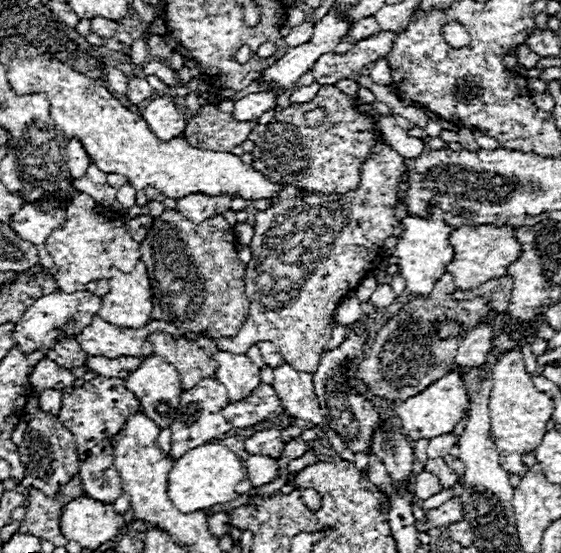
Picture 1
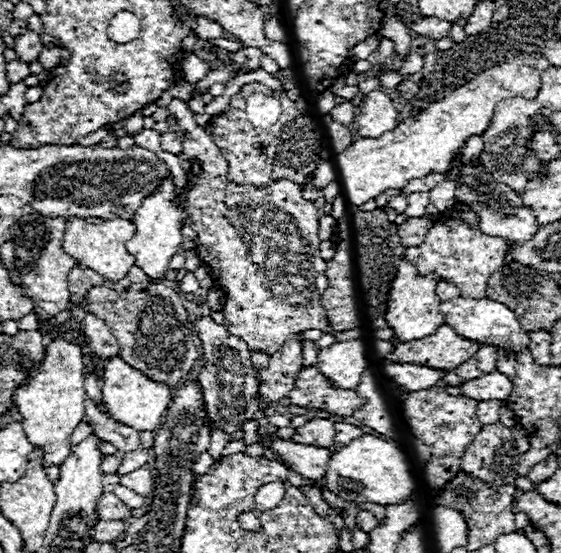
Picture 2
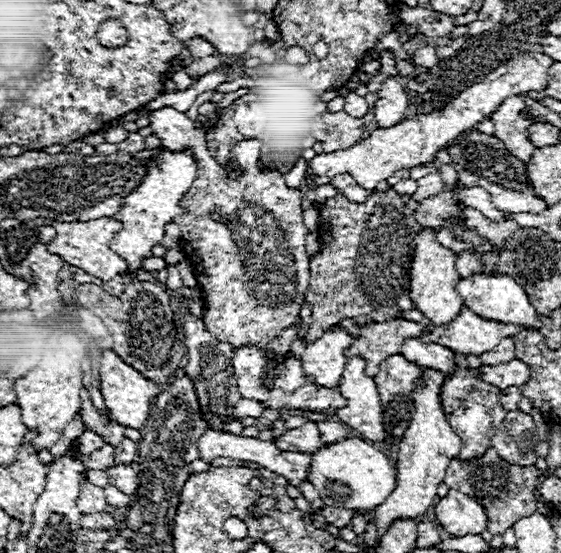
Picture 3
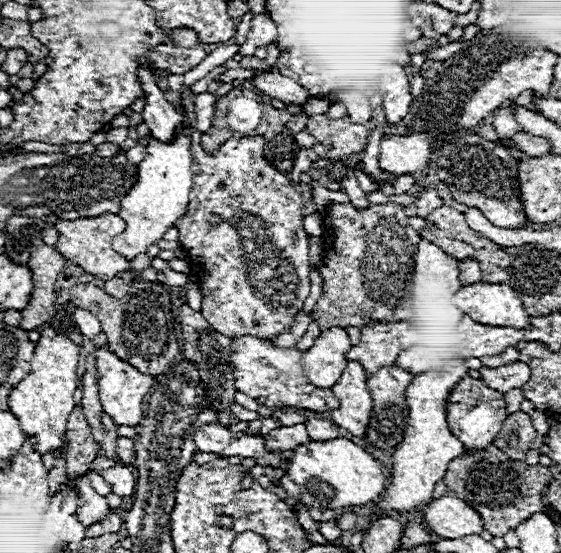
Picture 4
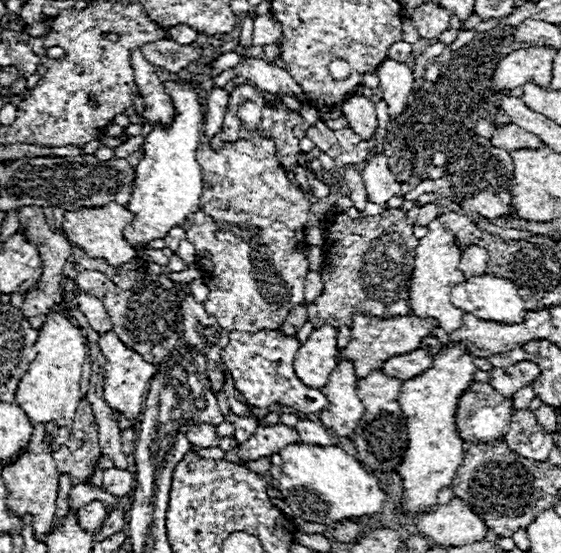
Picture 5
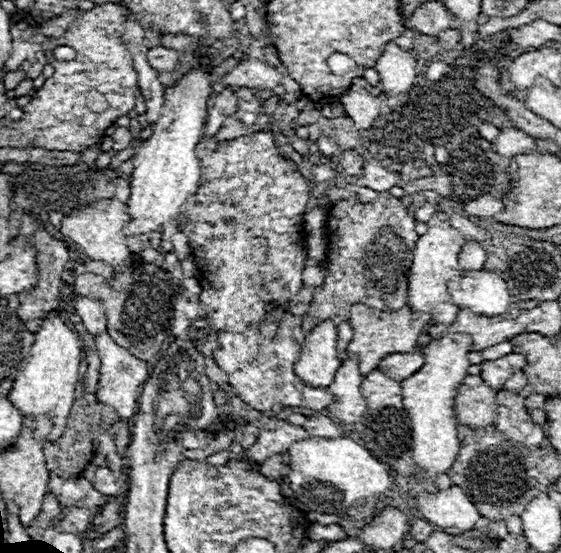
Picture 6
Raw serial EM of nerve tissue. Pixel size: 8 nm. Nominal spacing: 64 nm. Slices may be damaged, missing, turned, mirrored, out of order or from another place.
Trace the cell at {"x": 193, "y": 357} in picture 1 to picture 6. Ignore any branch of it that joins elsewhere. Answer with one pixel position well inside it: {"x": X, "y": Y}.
{"x": 377, "y": 333}

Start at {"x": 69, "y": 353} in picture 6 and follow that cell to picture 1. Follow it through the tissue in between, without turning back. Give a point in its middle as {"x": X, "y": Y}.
{"x": 518, "y": 413}

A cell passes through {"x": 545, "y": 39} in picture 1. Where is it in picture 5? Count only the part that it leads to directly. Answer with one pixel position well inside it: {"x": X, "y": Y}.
{"x": 9, "y": 75}

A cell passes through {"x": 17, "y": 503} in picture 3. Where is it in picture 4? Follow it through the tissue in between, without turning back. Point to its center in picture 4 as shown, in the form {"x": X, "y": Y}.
{"x": 23, "y": 492}

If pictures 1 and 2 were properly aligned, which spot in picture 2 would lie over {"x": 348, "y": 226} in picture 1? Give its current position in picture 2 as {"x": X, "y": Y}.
{"x": 229, "y": 223}

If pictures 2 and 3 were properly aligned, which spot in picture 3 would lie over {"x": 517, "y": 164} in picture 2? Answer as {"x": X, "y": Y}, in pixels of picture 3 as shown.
{"x": 528, "y": 149}

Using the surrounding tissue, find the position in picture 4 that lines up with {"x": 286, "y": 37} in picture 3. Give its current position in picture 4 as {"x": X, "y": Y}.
{"x": 280, "y": 29}

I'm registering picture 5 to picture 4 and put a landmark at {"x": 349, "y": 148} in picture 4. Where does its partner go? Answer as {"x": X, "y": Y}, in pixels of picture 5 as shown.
{"x": 354, "y": 160}

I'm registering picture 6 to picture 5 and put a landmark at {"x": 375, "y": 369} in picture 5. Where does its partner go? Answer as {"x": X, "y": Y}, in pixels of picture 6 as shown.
{"x": 377, "y": 368}

